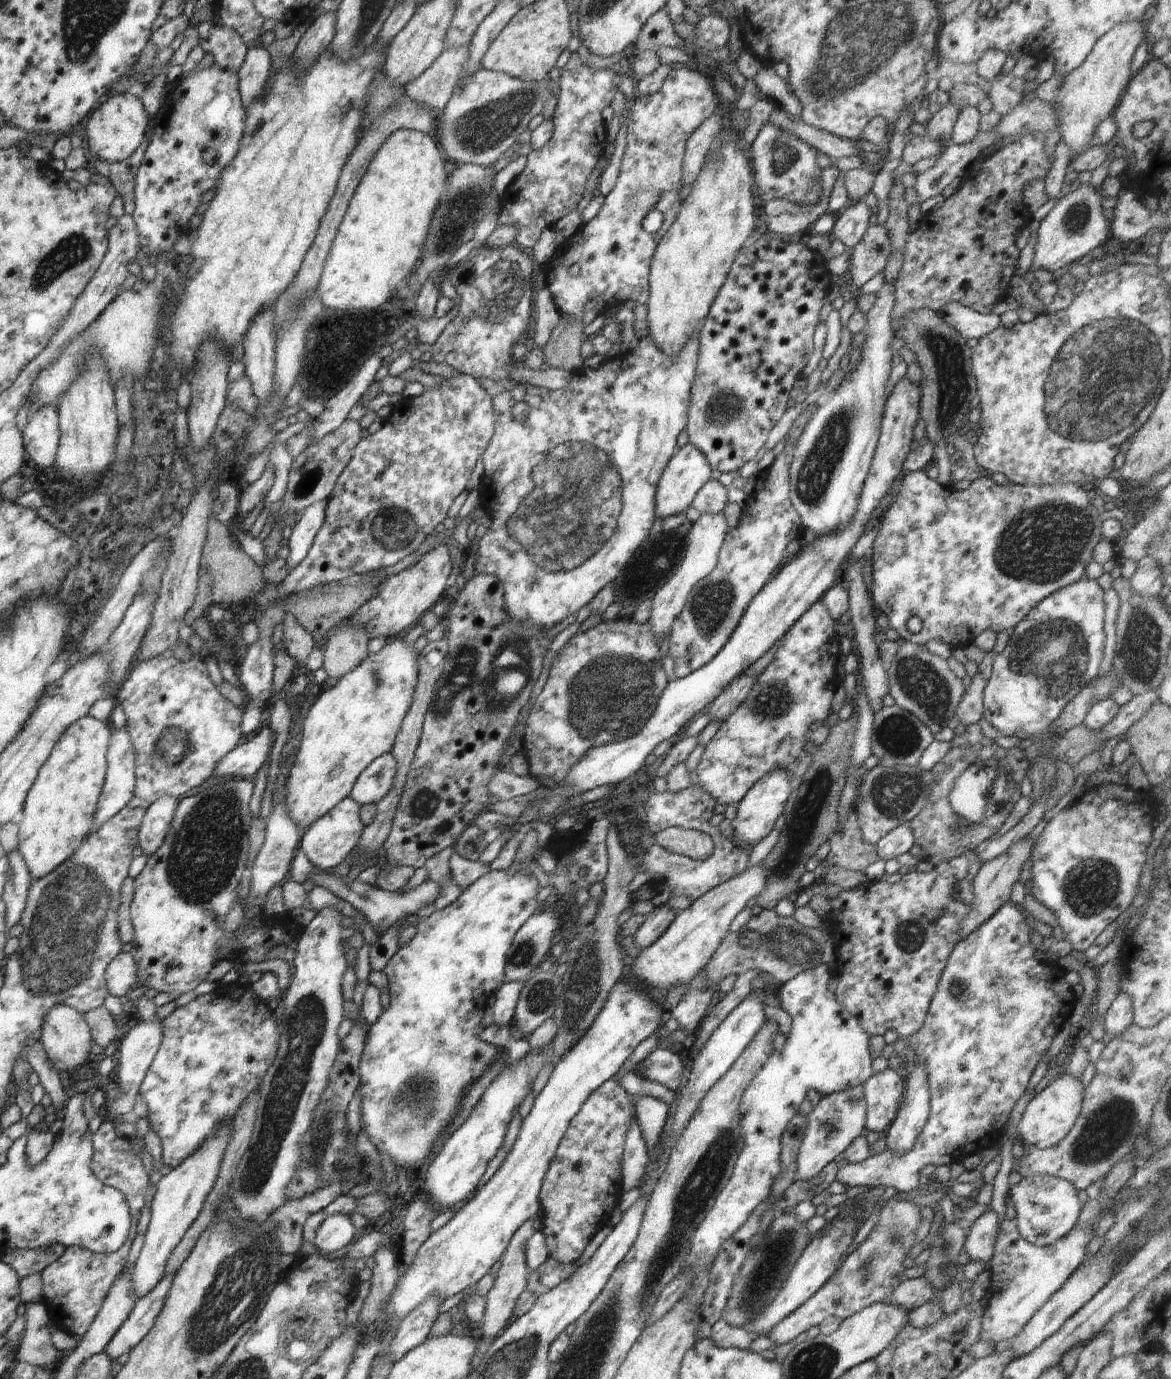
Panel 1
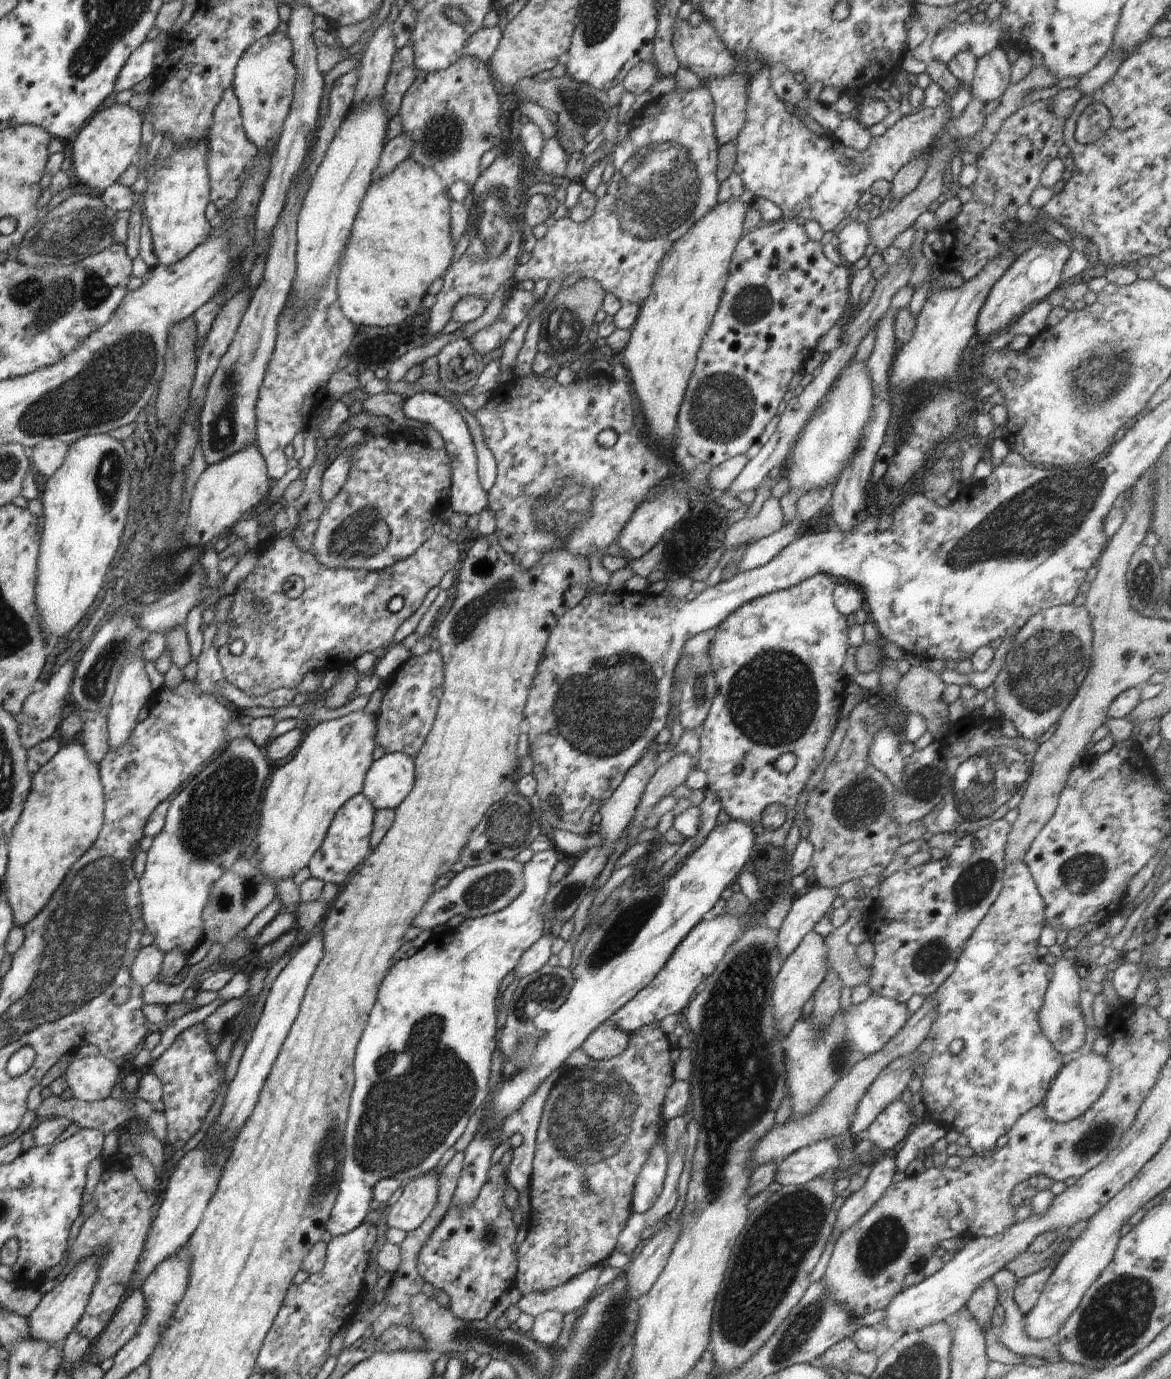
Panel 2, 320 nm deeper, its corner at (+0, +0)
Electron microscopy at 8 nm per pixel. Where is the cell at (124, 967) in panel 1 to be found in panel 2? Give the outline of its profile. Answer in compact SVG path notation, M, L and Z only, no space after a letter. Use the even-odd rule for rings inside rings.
M154 944L142 947L131 966L132 978L140 985L160 979L165 954Z

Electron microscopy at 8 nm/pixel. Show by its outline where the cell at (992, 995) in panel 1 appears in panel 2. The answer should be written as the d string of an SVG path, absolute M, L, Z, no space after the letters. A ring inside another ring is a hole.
M1012 861L1005 865L1003 885L994 904L992 904L987 915L982 918L980 924L974 929L972 936L966 941L965 949L958 957L954 972L932 994L932 1000L935 1004L935 1018L926 1038L918 1048L919 1062L924 1065L925 1070L920 1093L925 1104L926 1114L930 1116L933 1122L945 1127L946 1130L948 1130L947 1128L952 1128L951 1130L957 1130L962 1136L966 1136L969 1146L974 1151L974 1155L978 1155L979 1157L992 1156L998 1150L996 1148L996 1140L1002 1134L1006 1134L1025 1112L1042 1104L1054 1077L1064 1065L1062 1063L1062 1055L1045 1037L1037 1021L1043 998L1053 975L1052 966L1044 963L1037 953L1039 947L1038 937L1041 934L1042 928L1046 925L1044 922L1044 909L1044 899L1038 892L1034 879L1024 861ZM952 1040L962 1040L964 1042L964 1047L959 1054L952 1054L948 1049Z

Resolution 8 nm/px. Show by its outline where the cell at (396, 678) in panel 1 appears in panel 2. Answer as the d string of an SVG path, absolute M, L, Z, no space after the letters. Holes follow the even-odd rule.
M362 710L339 719L324 721L317 726L311 725L305 731L294 757L270 776L266 796L260 804L261 817L257 839L254 840L257 848L253 859L257 861L258 870L267 875L275 888L281 880L293 878L299 870L308 866L314 853L321 847L338 809L349 798L363 792L366 773L374 762L372 754L377 746L376 723L376 714L365 714Z

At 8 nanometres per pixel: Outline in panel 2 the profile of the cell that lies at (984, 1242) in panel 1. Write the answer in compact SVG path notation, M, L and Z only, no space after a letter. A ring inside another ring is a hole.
M992 1279L985 1280L968 1299L967 1310L981 1330L992 1326L991 1318L998 1304L998 1290Z

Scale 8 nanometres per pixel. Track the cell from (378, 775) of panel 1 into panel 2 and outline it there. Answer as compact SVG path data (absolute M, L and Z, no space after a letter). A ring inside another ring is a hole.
M386 753L368 769L362 793L376 809L395 809L410 794L415 780L412 758Z

